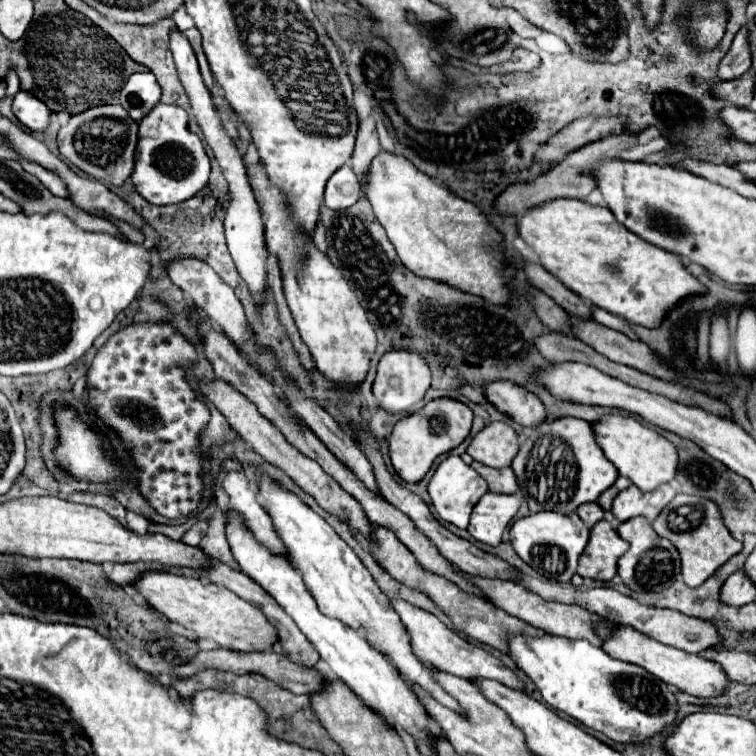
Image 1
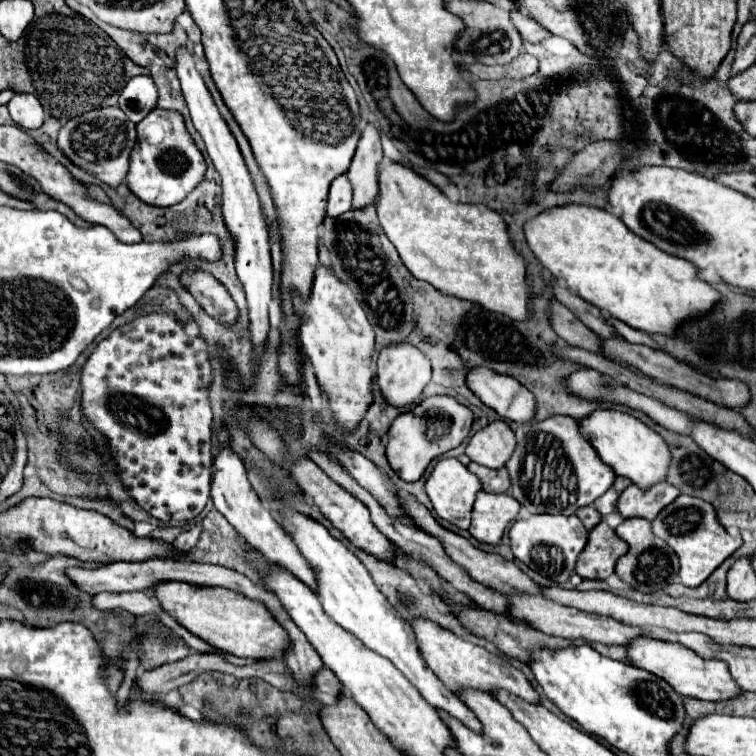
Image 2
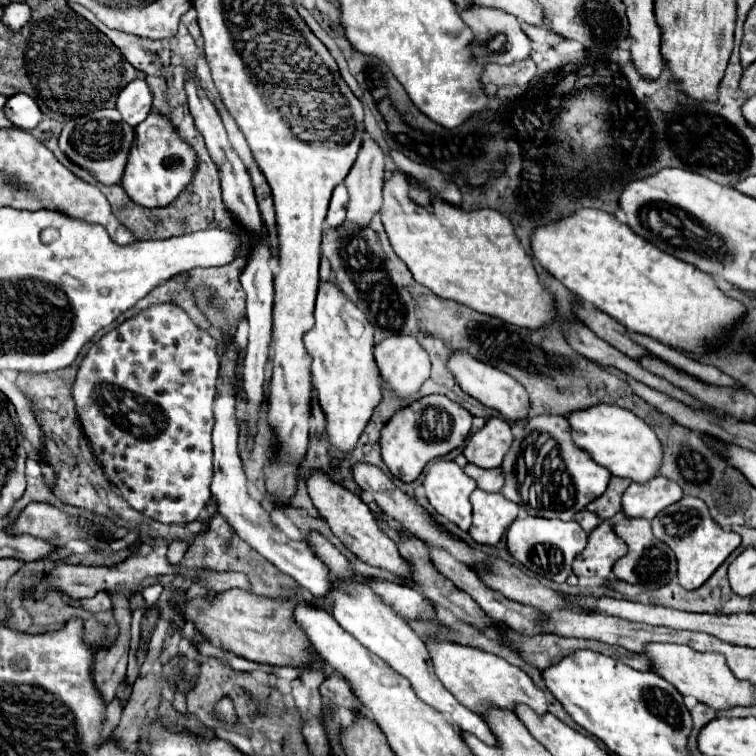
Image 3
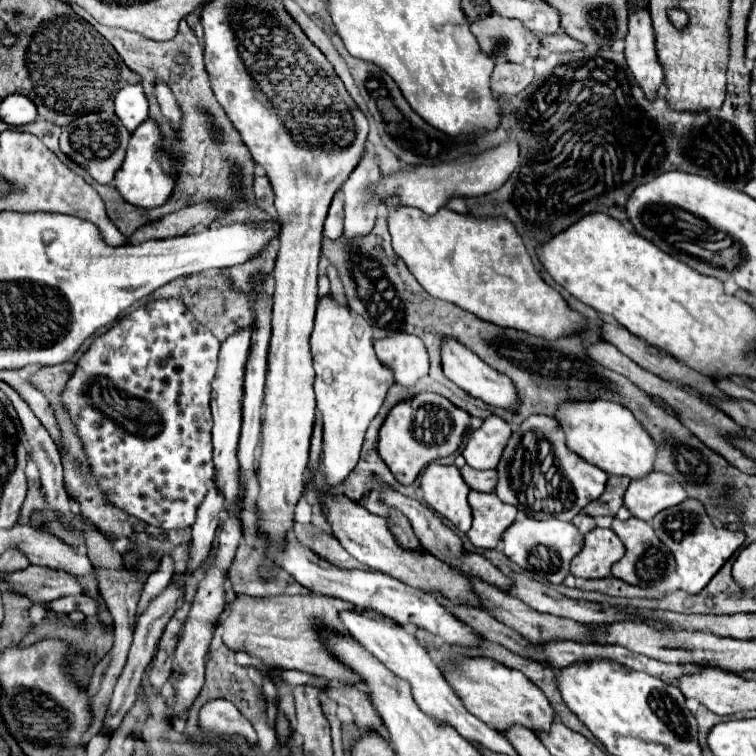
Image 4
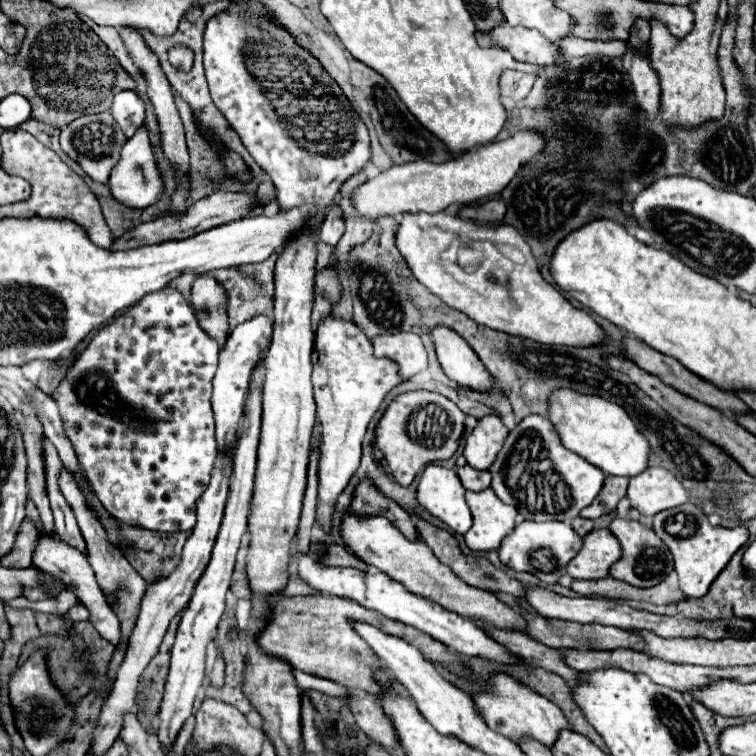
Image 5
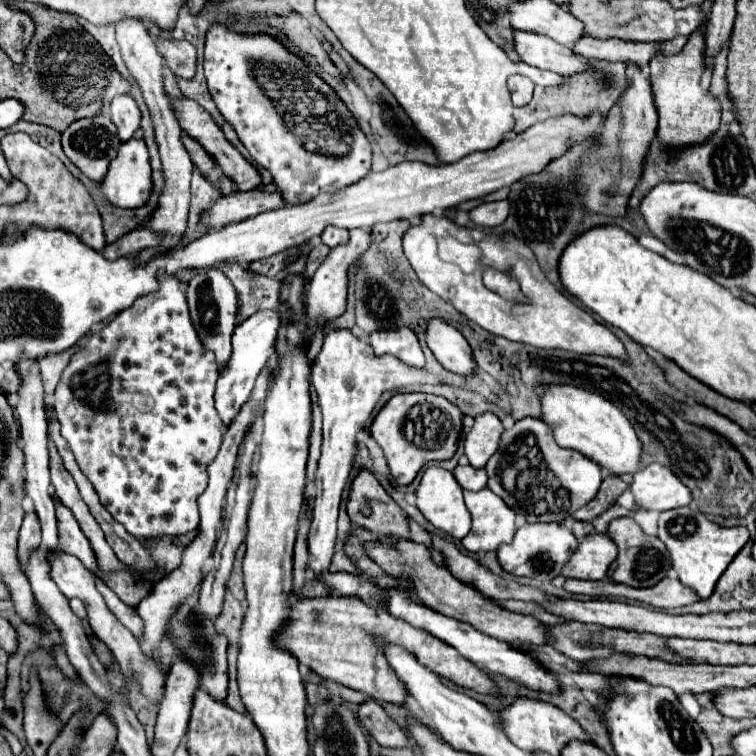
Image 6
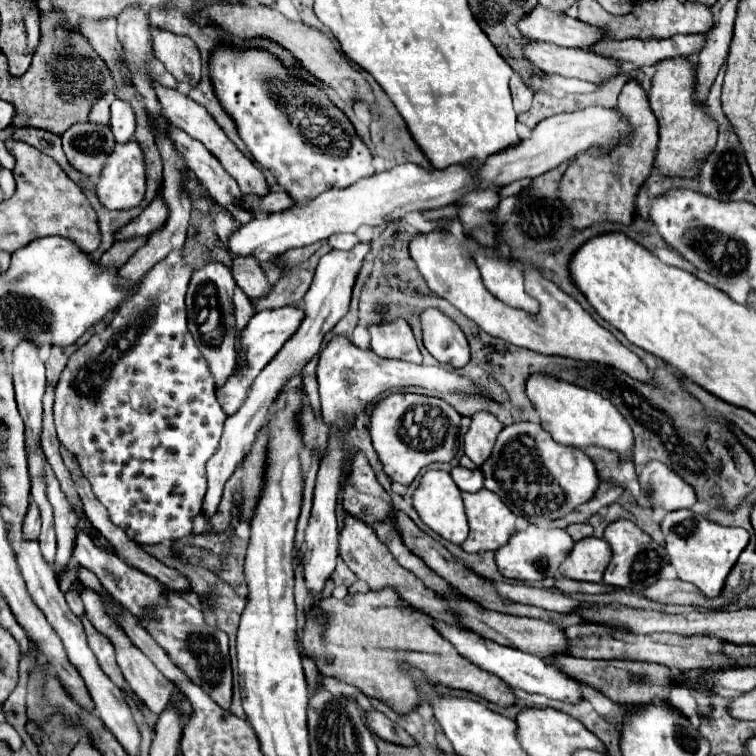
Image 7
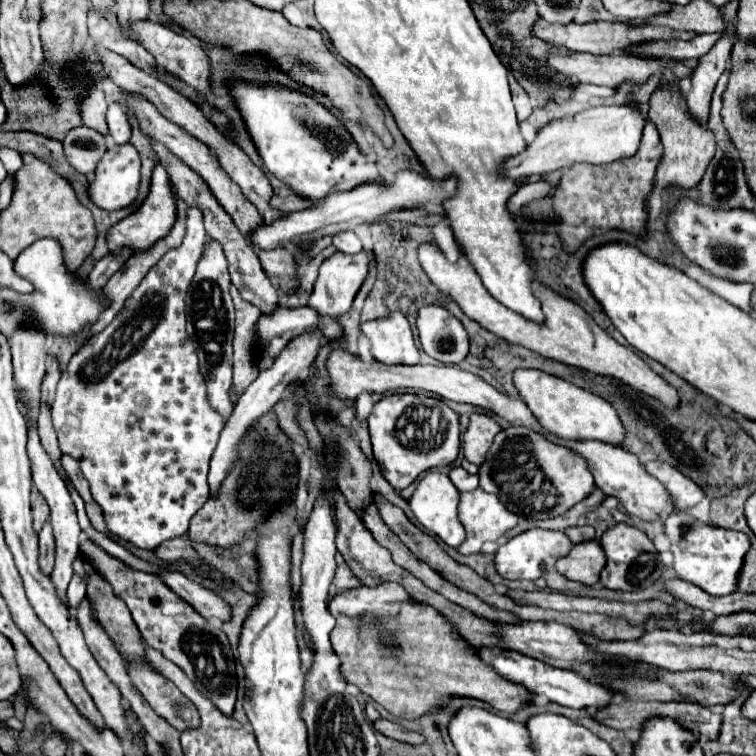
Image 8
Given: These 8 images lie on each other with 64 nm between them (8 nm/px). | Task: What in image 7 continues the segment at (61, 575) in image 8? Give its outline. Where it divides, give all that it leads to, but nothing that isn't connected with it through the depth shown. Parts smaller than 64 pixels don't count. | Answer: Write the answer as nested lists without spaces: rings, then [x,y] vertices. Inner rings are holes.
[[[44,462],[44,484],[48,492],[48,502],[54,510],[54,526],[56,526],[56,538],[58,538],[58,552],[54,560],[54,572],[60,572],[68,560],[72,560],[72,548],[76,542],[78,532],[78,516],[72,504],[66,500],[60,482],[56,482],[56,476],[48,462]]]

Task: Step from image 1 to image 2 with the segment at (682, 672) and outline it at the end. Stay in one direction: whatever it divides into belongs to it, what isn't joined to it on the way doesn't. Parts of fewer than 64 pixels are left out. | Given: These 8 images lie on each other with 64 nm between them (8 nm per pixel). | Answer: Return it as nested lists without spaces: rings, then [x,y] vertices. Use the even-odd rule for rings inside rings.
[[[640,636],[640,638],[632,640],[626,646],[626,650],[628,650],[628,658],[634,666],[654,672],[656,676],[666,680],[680,696],[720,702],[720,700],[730,700],[732,696],[740,696],[740,692],[742,692],[742,688],[732,680],[728,666],[722,660],[700,658],[694,650],[690,650],[682,644],[672,644],[672,642],[662,642],[662,640],[652,640],[652,638]]]

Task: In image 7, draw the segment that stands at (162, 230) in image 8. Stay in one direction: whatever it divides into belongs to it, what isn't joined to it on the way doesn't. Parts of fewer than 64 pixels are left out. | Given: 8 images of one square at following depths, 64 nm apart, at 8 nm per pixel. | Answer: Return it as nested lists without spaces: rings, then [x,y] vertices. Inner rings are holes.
[[[156,196],[154,202],[148,204],[142,210],[142,214],[132,220],[132,224],[126,224],[120,230],[118,240],[128,240],[128,236],[152,236],[152,232],[158,232],[166,220],[168,220],[168,206],[162,202],[160,196]]]

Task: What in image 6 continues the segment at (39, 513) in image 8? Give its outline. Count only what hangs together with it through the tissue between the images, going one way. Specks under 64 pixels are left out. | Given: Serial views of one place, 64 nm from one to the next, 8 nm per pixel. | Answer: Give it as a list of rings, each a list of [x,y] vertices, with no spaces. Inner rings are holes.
[[[28,508],[20,528],[20,538],[18,538],[18,560],[22,566],[28,562],[28,554],[38,546],[40,546],[40,522],[36,512]]]

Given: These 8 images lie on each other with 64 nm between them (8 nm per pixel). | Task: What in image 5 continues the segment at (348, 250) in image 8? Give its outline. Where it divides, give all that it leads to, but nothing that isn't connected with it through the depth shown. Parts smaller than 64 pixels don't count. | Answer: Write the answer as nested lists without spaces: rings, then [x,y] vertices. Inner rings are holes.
[[[332,210],[324,220],[324,224],[320,226],[320,240],[330,246],[336,246],[342,234],[344,234],[344,222],[338,218],[338,212]]]

